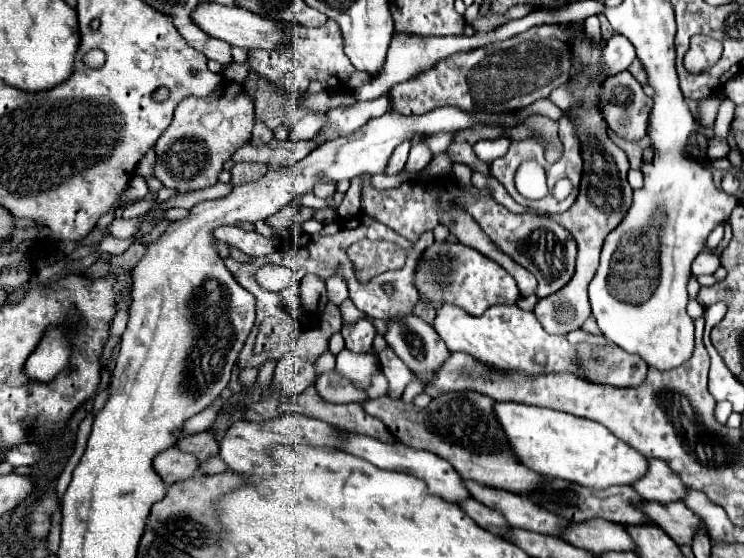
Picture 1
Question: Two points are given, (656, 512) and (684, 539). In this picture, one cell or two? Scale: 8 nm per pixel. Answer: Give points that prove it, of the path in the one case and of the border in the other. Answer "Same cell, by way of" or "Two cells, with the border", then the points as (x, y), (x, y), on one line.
Same cell, by way of (671, 526)

